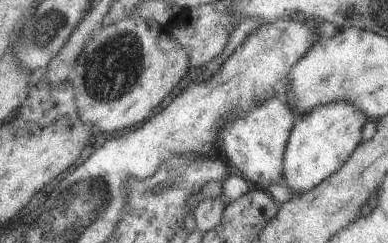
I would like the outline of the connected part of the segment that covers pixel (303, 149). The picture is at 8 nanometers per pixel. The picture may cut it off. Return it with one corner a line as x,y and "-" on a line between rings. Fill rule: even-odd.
344,101
314,107
310,113
295,119
282,161
282,183
288,187
292,198
314,189
346,163
350,153
362,142
361,130
366,119
364,113

